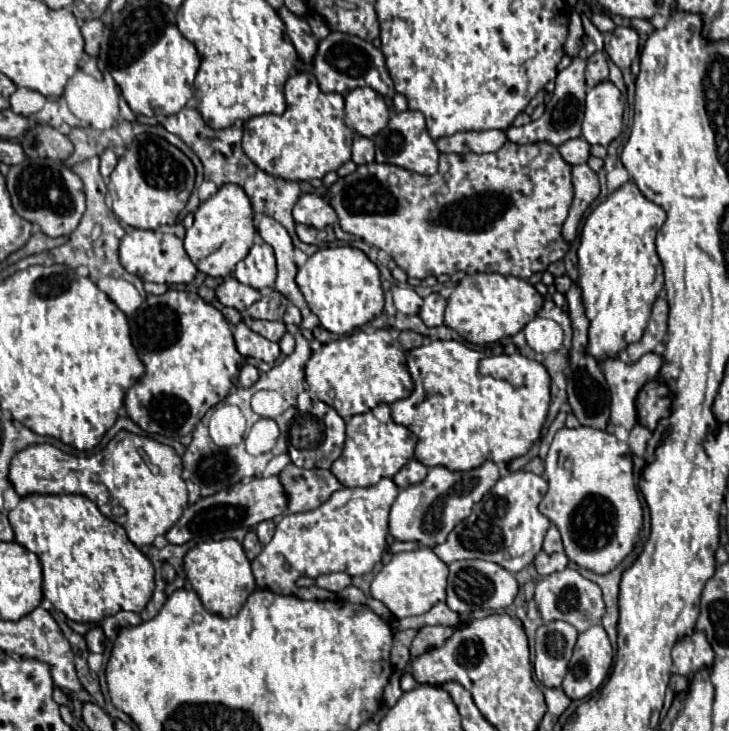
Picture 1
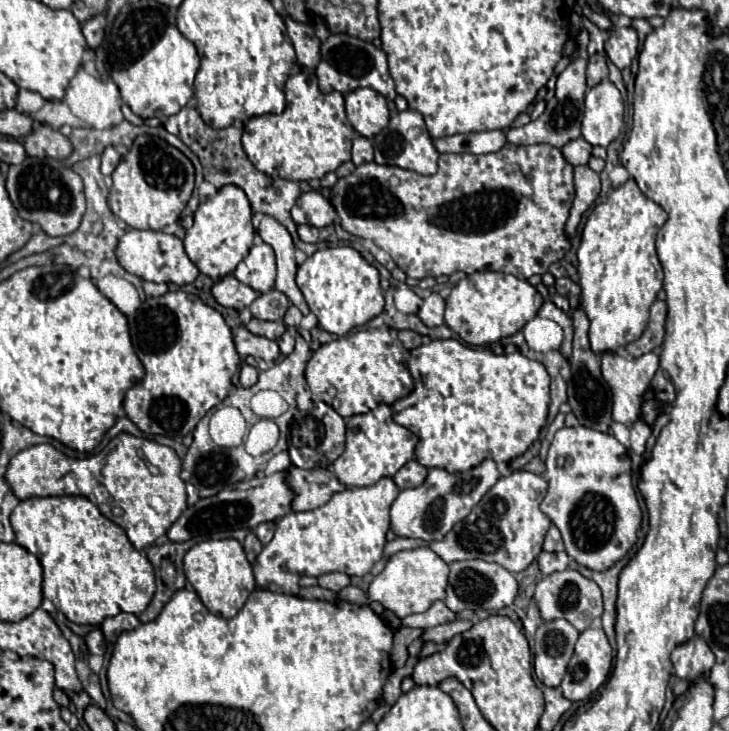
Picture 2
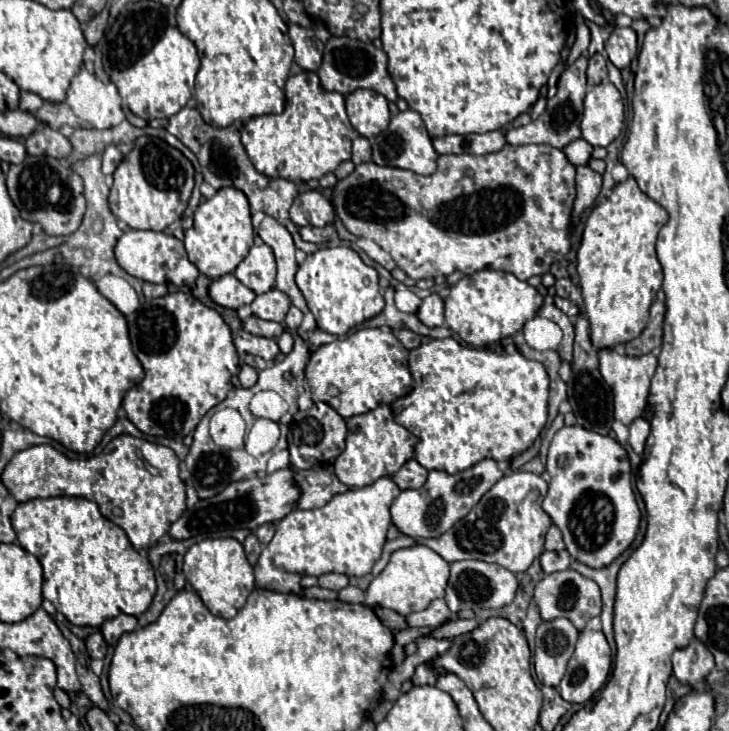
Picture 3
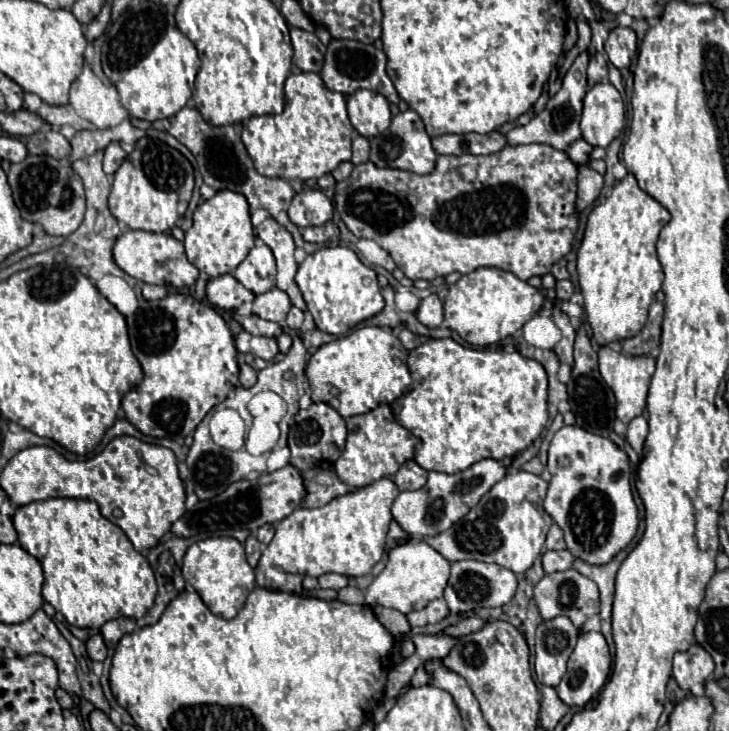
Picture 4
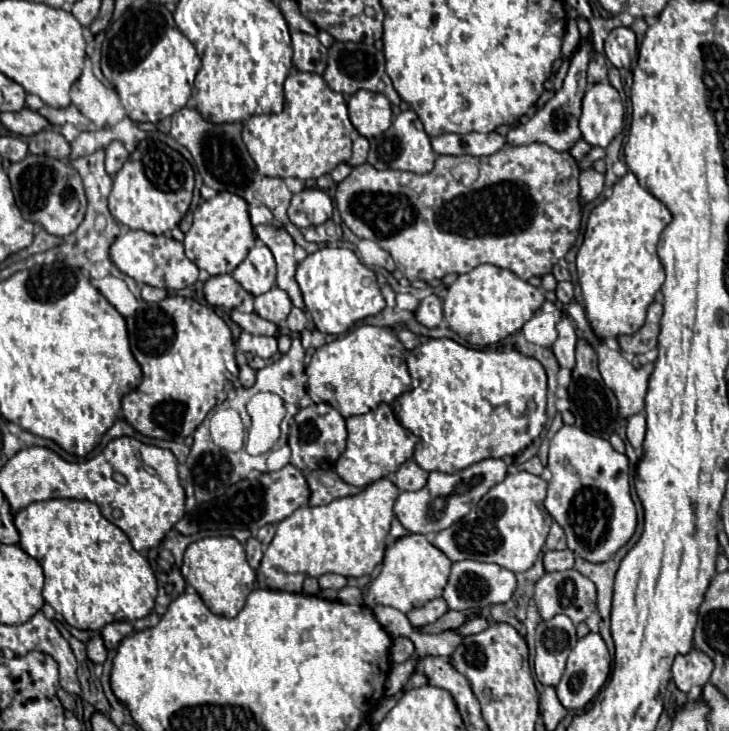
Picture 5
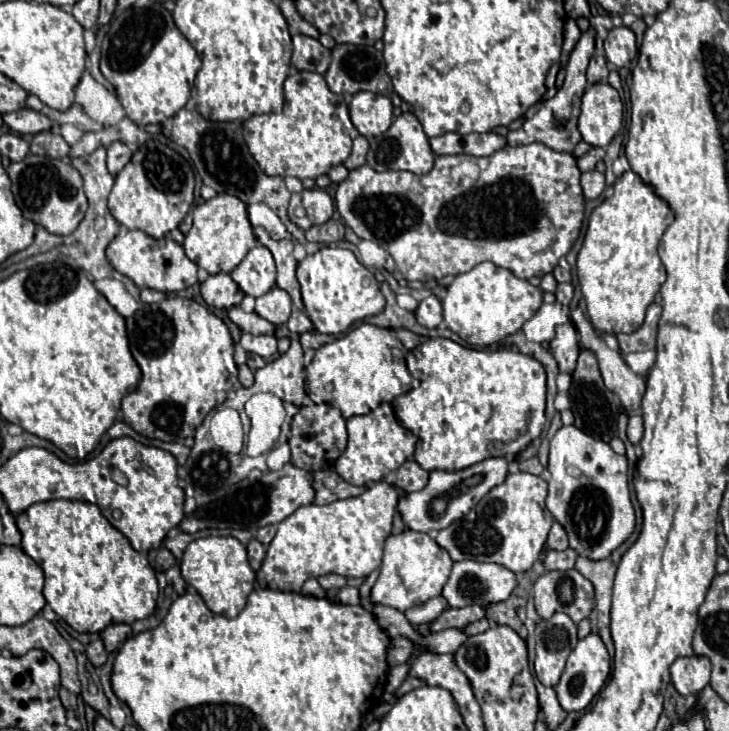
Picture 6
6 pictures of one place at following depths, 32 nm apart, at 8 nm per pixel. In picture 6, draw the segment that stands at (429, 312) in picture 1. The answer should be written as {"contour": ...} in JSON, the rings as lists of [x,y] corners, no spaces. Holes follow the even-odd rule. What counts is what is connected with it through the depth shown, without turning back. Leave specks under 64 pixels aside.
{"contour":[[[436,296],[424,298],[418,304],[414,314],[416,314],[418,324],[422,324],[424,328],[436,328],[442,324],[442,306],[440,306],[440,300]]]}

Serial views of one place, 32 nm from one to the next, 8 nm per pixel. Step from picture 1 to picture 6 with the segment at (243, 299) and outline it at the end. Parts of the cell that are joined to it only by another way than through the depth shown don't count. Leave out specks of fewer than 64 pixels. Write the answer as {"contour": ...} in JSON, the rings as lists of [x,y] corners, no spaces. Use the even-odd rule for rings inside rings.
{"contour":[[[212,274],[200,284],[200,294],[204,302],[212,308],[224,308],[238,306],[244,298],[244,292],[238,288],[238,284],[230,278],[230,274]]]}

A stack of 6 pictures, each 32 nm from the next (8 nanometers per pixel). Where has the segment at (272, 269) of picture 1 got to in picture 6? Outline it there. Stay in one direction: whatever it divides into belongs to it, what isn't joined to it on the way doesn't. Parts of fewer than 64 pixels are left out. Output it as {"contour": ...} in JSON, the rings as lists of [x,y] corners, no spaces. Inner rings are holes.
{"contour":[[[264,246],[252,248],[246,258],[230,272],[232,280],[246,296],[264,296],[276,284],[274,258]]]}

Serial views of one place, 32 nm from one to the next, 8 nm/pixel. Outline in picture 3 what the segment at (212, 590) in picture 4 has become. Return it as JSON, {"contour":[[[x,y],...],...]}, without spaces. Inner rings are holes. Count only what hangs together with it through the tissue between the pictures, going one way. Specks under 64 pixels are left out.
{"contour":[[[208,538],[190,546],[184,556],[182,572],[192,588],[198,592],[206,608],[216,616],[220,614],[222,618],[234,618],[244,606],[248,594],[256,588],[254,572],[246,560],[244,546],[234,538]]]}

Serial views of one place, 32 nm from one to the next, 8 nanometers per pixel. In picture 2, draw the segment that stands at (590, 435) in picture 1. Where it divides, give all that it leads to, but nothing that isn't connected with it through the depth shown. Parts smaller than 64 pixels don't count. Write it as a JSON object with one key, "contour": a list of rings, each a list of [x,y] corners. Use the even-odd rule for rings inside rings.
{"contour":[[[560,428],[546,458],[548,494],[540,510],[560,530],[566,552],[590,570],[610,568],[636,542],[642,512],[632,488],[632,468],[626,446],[614,436],[592,428]]]}

